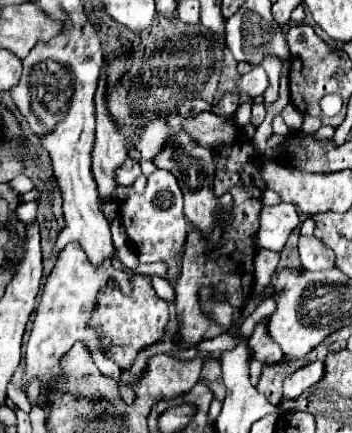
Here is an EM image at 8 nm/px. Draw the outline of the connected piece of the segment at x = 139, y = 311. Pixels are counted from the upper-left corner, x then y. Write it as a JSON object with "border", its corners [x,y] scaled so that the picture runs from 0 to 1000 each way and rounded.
{"border":[[[375,640],[369,644],[375,658],[375,677],[352,681],[341,672],[341,658],[301,658],[290,663],[290,677],[278,677],[278,700],[267,709],[267,727],[256,732],[256,755],[284,774],[284,801],[290,811],[341,848],[341,852],[369,852],[386,820],[460,788],[466,769],[472,769],[472,751],[477,751],[477,700],[460,695],[438,663],[432,663],[432,644],[426,640]]]}

